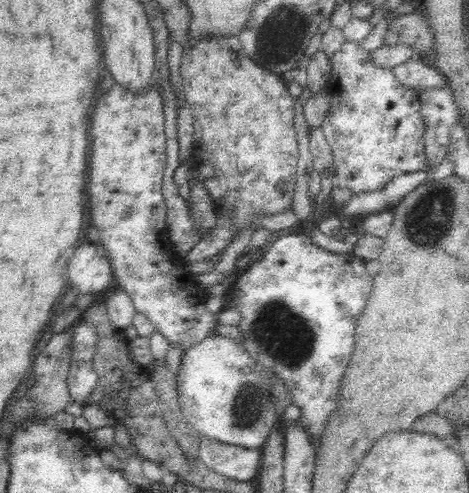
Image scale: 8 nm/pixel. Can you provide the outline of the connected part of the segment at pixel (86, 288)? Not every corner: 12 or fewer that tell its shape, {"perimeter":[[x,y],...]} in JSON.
{"perimeter":[[77,246],[67,264],[72,288],[100,294],[115,276],[103,246]]}

